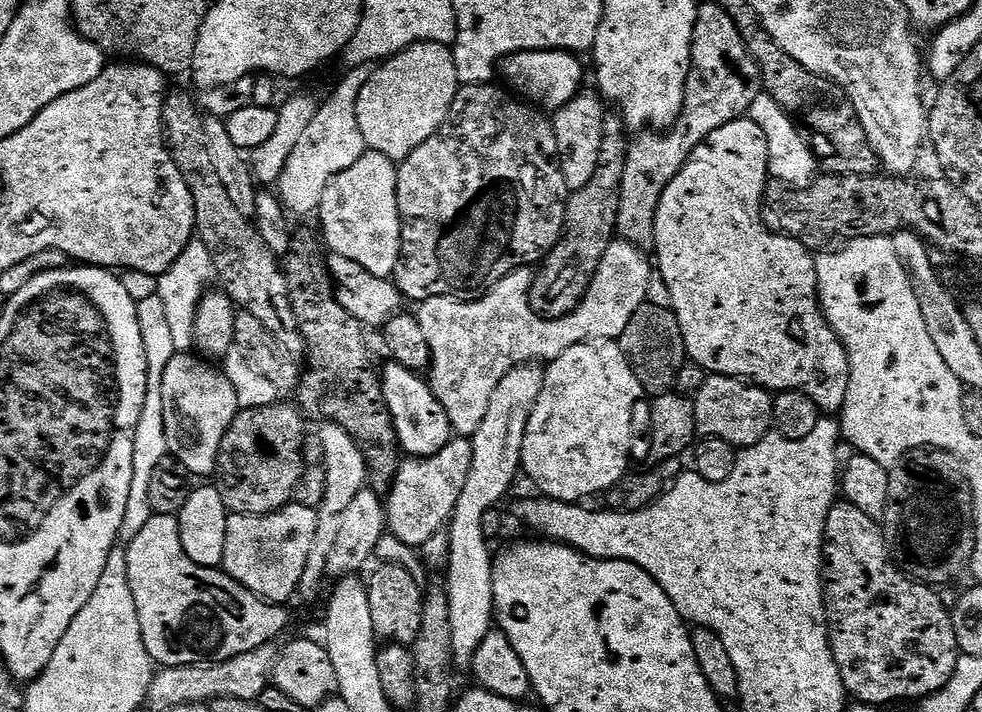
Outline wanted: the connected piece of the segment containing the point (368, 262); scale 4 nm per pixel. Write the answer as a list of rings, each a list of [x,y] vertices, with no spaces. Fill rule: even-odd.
[[[368,150],[358,158],[349,169],[331,180],[322,194],[318,209],[320,224],[324,227],[322,240],[335,255],[350,258],[350,262],[358,262],[358,266],[366,266],[370,274],[391,277],[400,265],[400,211],[398,210],[398,174],[397,161],[391,160],[386,154]]]

